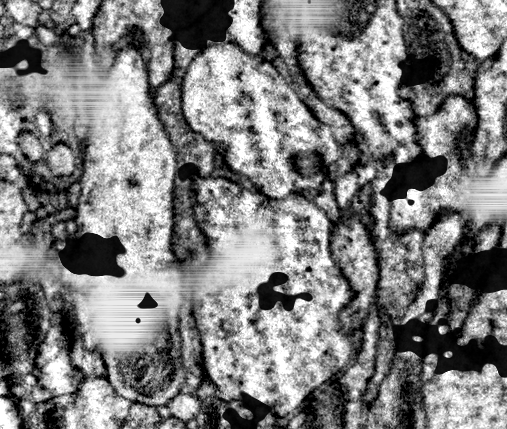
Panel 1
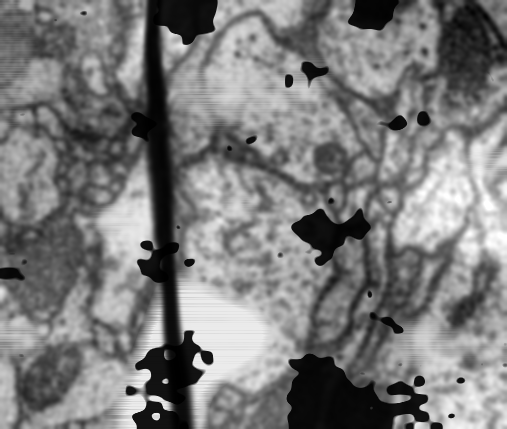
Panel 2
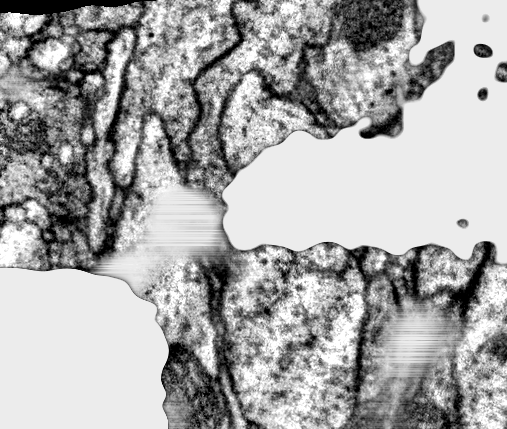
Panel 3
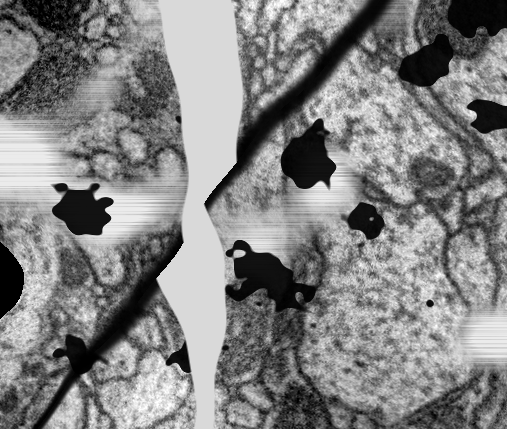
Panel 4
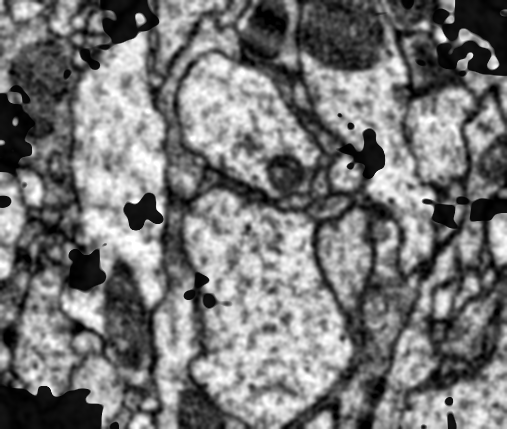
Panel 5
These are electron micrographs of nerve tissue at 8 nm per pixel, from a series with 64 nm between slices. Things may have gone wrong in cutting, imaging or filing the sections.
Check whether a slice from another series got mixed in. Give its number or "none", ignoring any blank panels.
none

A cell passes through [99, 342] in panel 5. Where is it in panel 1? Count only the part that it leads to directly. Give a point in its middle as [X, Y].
[92, 363]

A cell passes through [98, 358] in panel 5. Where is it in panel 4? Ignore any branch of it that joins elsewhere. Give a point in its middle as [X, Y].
[137, 403]

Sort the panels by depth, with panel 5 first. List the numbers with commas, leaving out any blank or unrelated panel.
5, 4, 1, 2, 3

